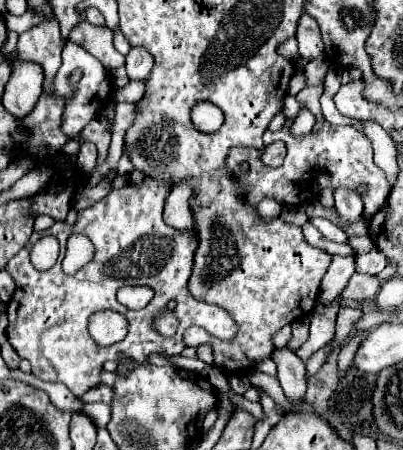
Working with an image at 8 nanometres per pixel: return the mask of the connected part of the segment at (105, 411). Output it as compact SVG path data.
M85 404L83 412L87 416L91 416L91 420L97 426L107 426L107 422L109 422L109 406L107 404Z

